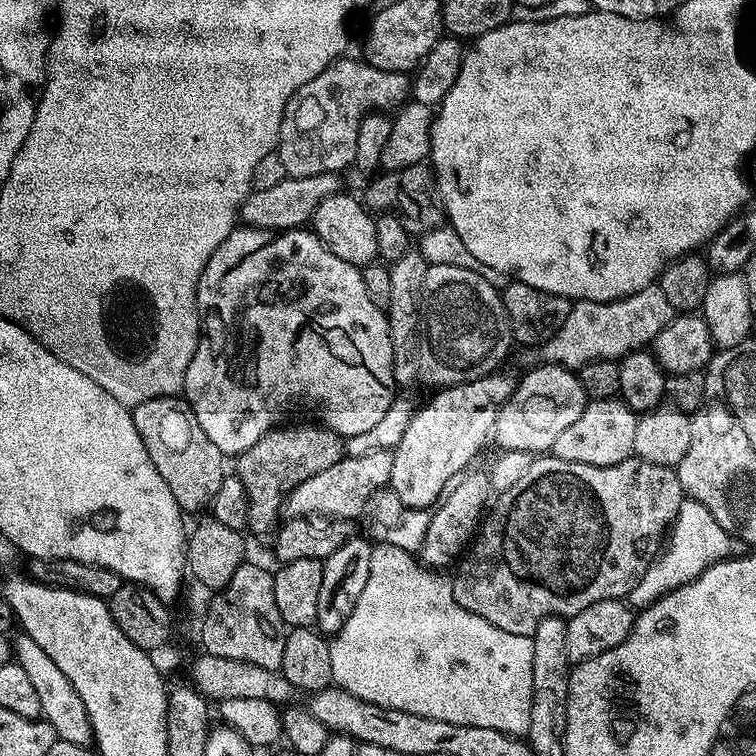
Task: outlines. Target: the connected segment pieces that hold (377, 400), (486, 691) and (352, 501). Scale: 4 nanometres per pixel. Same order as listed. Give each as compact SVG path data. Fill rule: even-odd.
M233 228L226 242L222 242L222 246L214 250L206 270L202 270L202 278L196 291L196 305L200 311L200 341L186 370L182 396L198 418L198 426L206 430L210 442L214 442L214 446L218 446L218 450L222 450L228 458L235 458L250 446L254 446L258 438L271 432L283 421L280 419L283 418L284 412L290 411L291 408L309 408L310 411L316 412L315 419L323 427L332 428L340 437L347 438L366 434L366 430L372 429L377 422L382 422L386 410L390 410L393 400L398 396L395 388L396 376L392 373L394 342L388 333L388 317L385 309L381 305L379 308L372 301L372 296L368 293L368 284L360 273L363 271L357 265L342 262L342 258L331 252L311 230L284 230L273 235L276 236L273 240L268 240L268 236L269 233L263 228Z
M380 542L370 554L370 578L340 632L331 637L330 670L335 687L346 690L374 706L454 722L454 726L486 726L523 737L530 726L532 701L531 636L498 630L486 618L458 606L449 577L418 562L396 542Z
M388 450L367 452L361 456L345 455L344 459L334 462L334 466L314 474L314 478L306 478L306 482L298 485L287 498L287 511L290 510L292 516L351 521L352 516L359 517L363 513L366 498L389 483L391 469L392 453Z

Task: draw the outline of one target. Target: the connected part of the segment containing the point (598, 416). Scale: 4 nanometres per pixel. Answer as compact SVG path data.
M613 398L608 400L589 399L580 415L567 430L562 430L550 449L551 455L562 458L562 462L578 462L582 466L618 466L618 462L630 459L634 454L634 426L638 419L637 413L630 410L623 400Z

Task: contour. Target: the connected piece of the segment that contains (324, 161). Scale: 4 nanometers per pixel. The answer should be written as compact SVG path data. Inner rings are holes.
M341 58L326 70L322 70L322 74L318 74L318 78L303 84L290 98L282 118L278 145L282 166L286 166L289 176L310 178L314 174L326 174L327 172L340 174L343 173L343 168L351 169L356 163L358 126L363 116L391 113L409 99L410 80L405 73L378 70L360 58L348 59Z

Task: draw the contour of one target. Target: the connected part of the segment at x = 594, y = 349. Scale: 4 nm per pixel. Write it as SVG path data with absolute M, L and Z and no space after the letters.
M659 286L643 288L621 300L603 304L593 300L577 300L572 305L566 322L545 342L538 352L549 364L579 370L584 364L595 360L619 361L629 352L639 352L651 345L652 339L671 322L674 313L666 294Z

